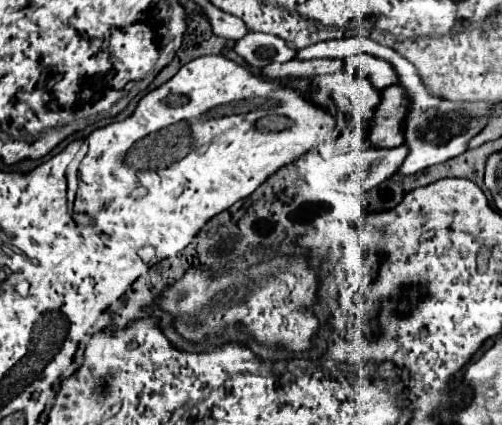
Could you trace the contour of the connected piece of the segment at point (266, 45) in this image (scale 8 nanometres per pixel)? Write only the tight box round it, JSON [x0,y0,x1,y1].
[234,33,296,67]

